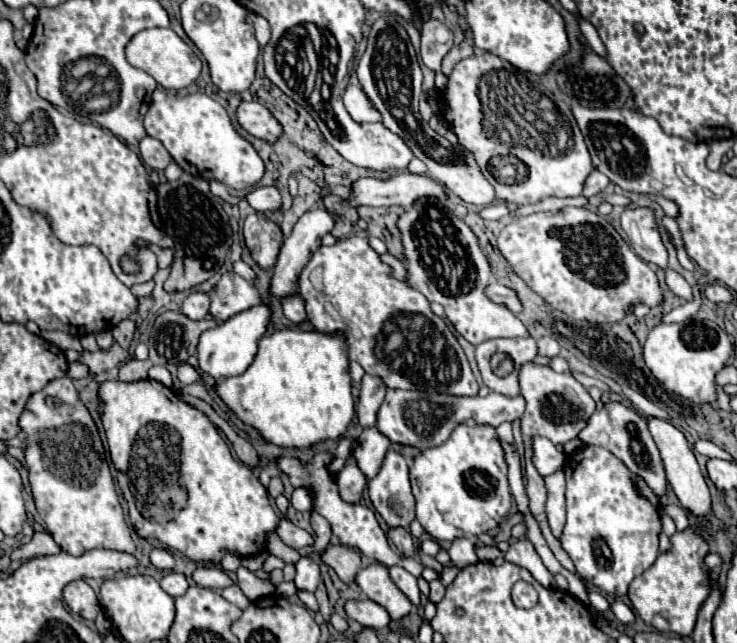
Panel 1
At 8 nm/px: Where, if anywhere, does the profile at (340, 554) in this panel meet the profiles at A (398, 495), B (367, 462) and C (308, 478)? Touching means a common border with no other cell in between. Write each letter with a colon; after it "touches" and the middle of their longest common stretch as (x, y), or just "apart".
A: apart
B: apart
C: touches (354, 548)

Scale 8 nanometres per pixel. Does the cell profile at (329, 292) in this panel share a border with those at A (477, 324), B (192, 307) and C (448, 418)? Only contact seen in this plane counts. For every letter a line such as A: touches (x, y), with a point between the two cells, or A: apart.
A: touches (418, 290)
B: apart
C: touches (433, 392)

